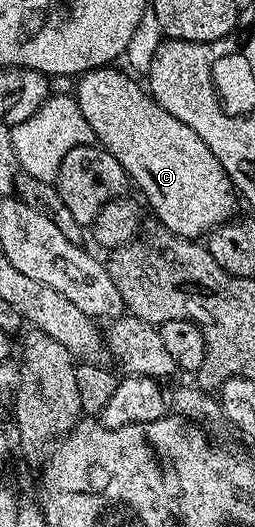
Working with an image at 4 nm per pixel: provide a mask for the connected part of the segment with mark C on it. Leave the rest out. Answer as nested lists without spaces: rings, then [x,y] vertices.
[[[118,66],[93,68],[91,72],[84,72],[77,77],[76,84],[78,89],[73,89],[72,95],[80,106],[84,122],[92,126],[95,141],[110,152],[112,158],[120,162],[120,166],[124,166],[126,175],[136,188],[138,184],[139,190],[146,195],[148,208],[150,203],[151,210],[158,215],[157,223],[161,227],[178,236],[202,238],[235,215],[236,189],[224,166],[220,166],[216,154],[204,146],[196,130],[184,126],[180,118],[172,118],[164,106],[156,103],[143,85],[141,88],[128,73],[121,72]]]

